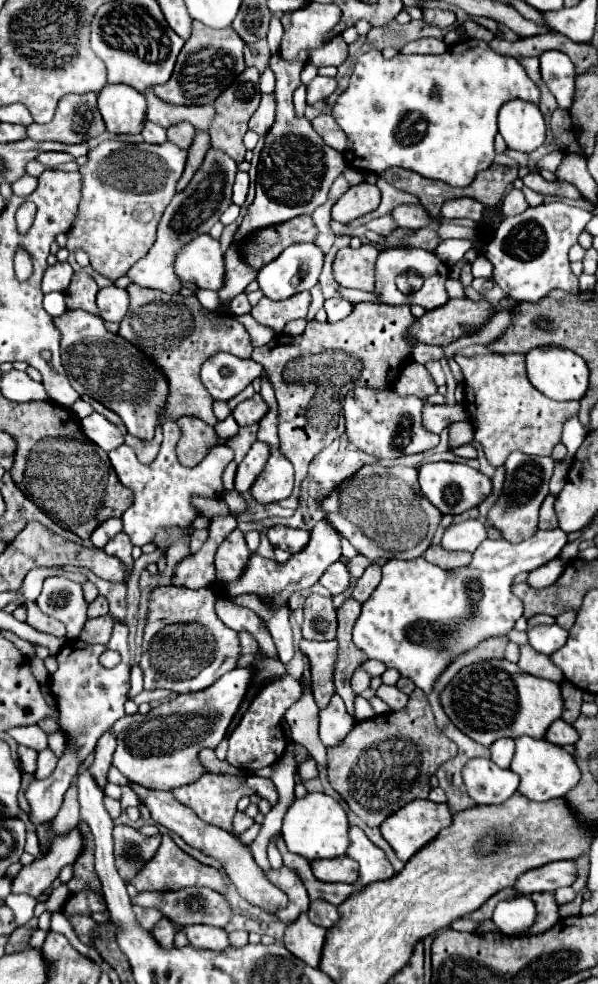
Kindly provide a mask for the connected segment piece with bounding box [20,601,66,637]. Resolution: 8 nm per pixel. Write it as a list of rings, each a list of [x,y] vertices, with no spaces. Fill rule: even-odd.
[[[24,601],[24,603],[20,603],[20,605],[26,607],[26,611],[28,611],[28,619],[26,619],[26,623],[32,625],[34,629],[52,633],[52,635],[56,635],[56,637],[64,637],[64,635],[66,635],[64,625],[62,625],[58,619],[48,617],[46,613],[42,613],[42,611],[38,609],[38,603],[36,603],[36,601]]]

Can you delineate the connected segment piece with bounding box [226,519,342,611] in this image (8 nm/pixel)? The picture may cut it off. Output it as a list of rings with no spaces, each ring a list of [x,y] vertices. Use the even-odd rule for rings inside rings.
[[[322,519],[310,531],[310,541],[306,543],[306,547],[302,551],[294,553],[286,563],[278,563],[278,561],[264,559],[260,555],[252,555],[250,557],[250,565],[246,567],[246,573],[242,573],[242,581],[234,581],[234,585],[226,587],[228,597],[256,595],[262,603],[268,603],[270,609],[276,609],[278,611],[280,605],[286,605],[288,603],[288,599],[290,599],[292,593],[296,593],[300,589],[312,587],[320,579],[320,575],[326,571],[326,567],[340,559],[340,555],[342,555],[340,539],[342,537],[332,527],[332,523],[328,523],[326,519]]]

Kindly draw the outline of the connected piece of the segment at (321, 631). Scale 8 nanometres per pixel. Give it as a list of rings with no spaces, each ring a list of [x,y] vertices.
[[[310,595],[306,599],[302,637],[310,641],[328,641],[336,637],[336,607],[330,597]]]

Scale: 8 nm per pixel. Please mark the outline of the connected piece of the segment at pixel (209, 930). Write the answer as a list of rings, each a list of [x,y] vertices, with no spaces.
[[[188,925],[184,927],[188,933],[188,941],[194,947],[202,949],[212,949],[212,951],[222,951],[228,947],[228,933],[220,927],[210,927],[210,925]]]

